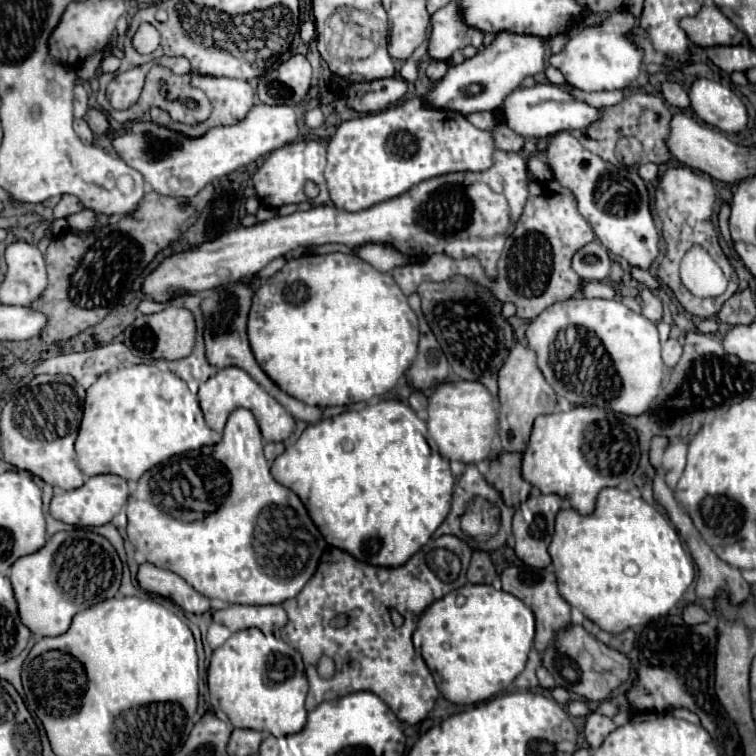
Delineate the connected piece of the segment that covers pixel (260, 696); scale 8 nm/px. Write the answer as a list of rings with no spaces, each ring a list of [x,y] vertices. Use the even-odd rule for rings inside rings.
[[[259,628],[235,632],[219,646],[209,664],[207,684],[219,708],[235,728],[251,728],[273,736],[295,734],[305,726],[305,696],[309,690],[301,654],[283,640],[271,638]]]

